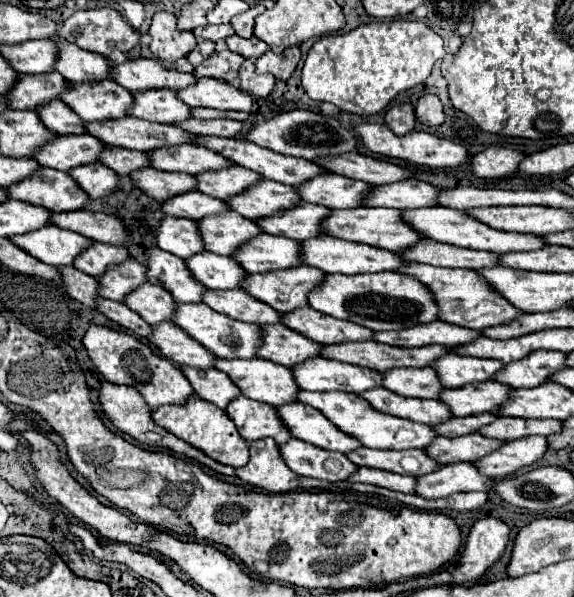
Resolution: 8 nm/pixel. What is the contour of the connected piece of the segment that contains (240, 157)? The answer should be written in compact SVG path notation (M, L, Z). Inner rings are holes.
M201 135L199 139L195 139L199 147L205 147L205 149L211 149L219 155L223 155L225 159L233 161L235 165L241 165L245 169L251 169L259 175L263 175L265 179L273 179L277 183L285 183L285 185L297 185L297 183L303 183L305 179L311 179L311 177L317 177L325 171L321 171L321 167L317 167L315 163L309 163L307 159L297 159L297 157L285 157L285 155L277 155L275 151L269 151L265 147L257 147L255 143L245 143L243 139L227 139L227 137L209 137L209 135Z

